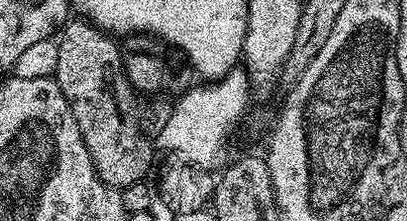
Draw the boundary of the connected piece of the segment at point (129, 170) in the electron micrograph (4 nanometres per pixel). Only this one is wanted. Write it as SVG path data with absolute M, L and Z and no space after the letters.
M83 18L68 21L62 27L57 41L59 47L57 48L55 83L61 88L73 112L73 120L77 120L77 128L81 128L85 148L89 148L89 156L93 160L97 176L106 186L116 188L144 181L148 177L146 174L151 170L151 161L154 160L156 151L153 149L152 139L144 136L139 127L137 101L135 102L137 91L131 87L125 76L120 43L112 35L98 29Z

